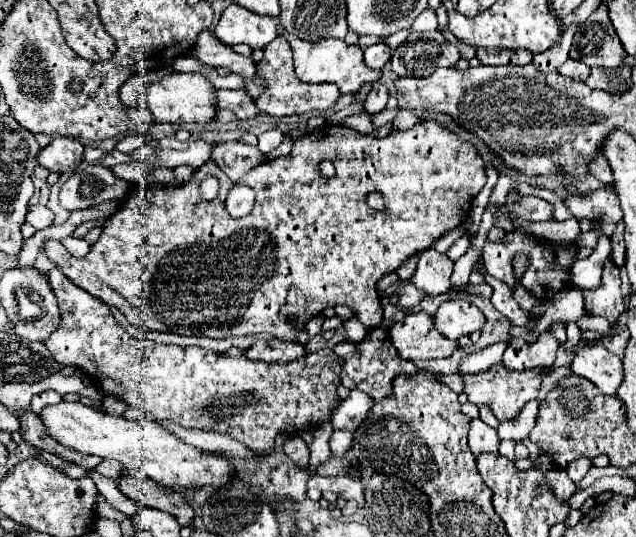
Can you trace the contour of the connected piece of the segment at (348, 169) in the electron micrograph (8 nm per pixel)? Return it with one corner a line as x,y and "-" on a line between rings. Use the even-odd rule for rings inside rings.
417,122
409,130
393,130
385,138
363,136
345,126
311,130
293,144
289,156
265,160
241,178
243,186
255,190
253,212
241,220
231,218
225,210
227,192
235,182
213,162
207,162
205,168
219,180
219,194
213,200
203,200
199,194
203,166
193,174
191,182
177,188
134,186
119,210
107,218
101,238
91,244
87,256
73,258
61,242
45,240
47,258
73,284
119,308
135,328
207,338
267,332
279,340
295,342
309,318
337,304
349,306
367,328
379,326
383,320
383,306
377,296
379,278
427,250
443,232
461,226
469,216
469,200
485,186
483,160
475,148
431,122
-
323,160
335,164
335,176
327,180
319,174
319,162
-
373,188
381,190
385,198
383,212
371,210
365,202
367,192

